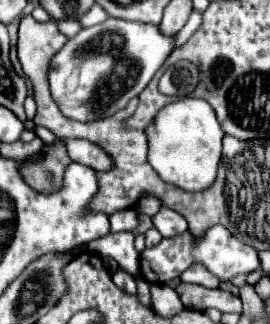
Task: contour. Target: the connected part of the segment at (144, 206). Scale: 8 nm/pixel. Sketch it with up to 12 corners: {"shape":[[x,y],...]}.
{"shape":[[146,194],[135,206],[138,212],[154,216],[160,200]]}

